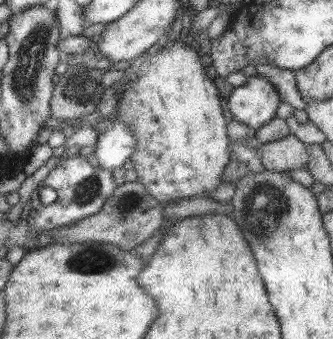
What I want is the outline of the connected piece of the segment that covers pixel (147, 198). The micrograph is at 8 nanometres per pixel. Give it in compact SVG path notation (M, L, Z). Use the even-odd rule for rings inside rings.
M137 180L124 182L113 189L97 212L75 221L73 224L51 229L48 234L49 244L102 242L112 244L123 252L128 252L144 240L151 238L151 235L162 226L163 221L162 204L155 200Z

